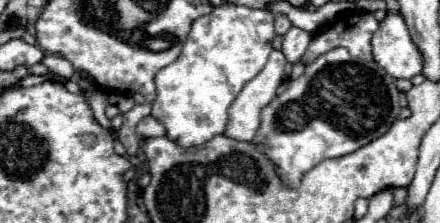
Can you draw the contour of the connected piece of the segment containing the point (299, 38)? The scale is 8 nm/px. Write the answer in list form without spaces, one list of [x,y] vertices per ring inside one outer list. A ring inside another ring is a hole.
[[[291,27],[287,31],[287,35],[283,37],[283,55],[287,57],[289,63],[299,63],[301,57],[305,55],[305,49],[309,47],[311,43],[311,35],[305,33],[303,29],[297,29],[297,27]]]

